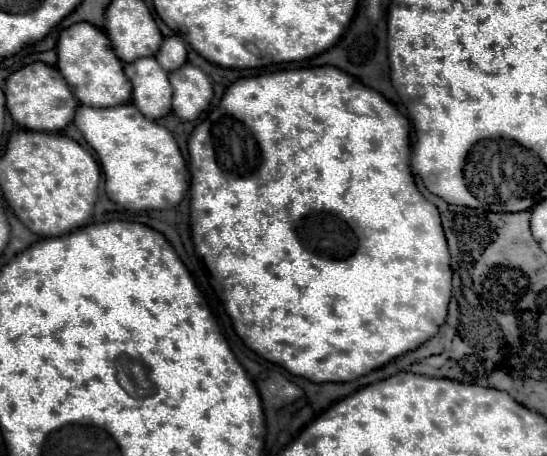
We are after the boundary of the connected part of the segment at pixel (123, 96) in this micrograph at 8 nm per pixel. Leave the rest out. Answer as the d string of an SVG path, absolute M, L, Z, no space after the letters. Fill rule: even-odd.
M78 22L66 28L58 38L58 62L56 68L68 82L70 90L76 94L80 104L86 106L118 106L130 100L132 84L128 82L122 62L116 58L112 44L108 42L108 36L92 26L90 22Z

